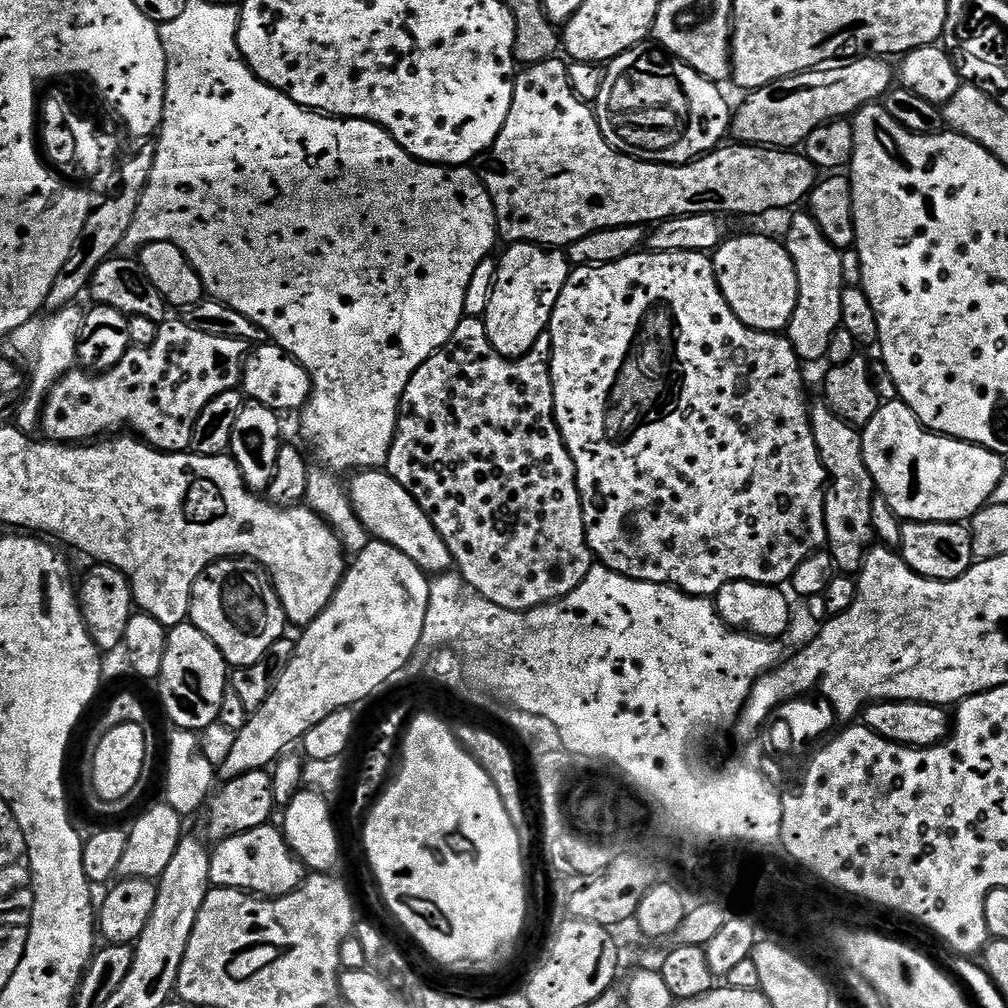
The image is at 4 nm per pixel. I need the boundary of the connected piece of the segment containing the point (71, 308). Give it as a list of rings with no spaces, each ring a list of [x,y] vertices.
[[[68,305],[45,317],[48,319],[44,322],[42,322],[44,319],[40,318],[26,322],[12,332],[8,338],[8,342],[18,353],[32,356],[32,376],[28,394],[23,398],[16,414],[16,420],[14,420],[17,428],[28,435],[33,435],[34,430],[37,431],[41,425],[44,402],[47,400],[49,390],[77,363],[77,339],[84,321],[83,309],[79,308],[77,305]]]

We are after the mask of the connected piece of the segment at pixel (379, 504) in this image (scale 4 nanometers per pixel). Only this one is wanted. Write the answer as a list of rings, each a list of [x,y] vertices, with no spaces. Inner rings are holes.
[[[360,470],[351,477],[352,488],[347,489],[356,517],[362,522],[369,537],[385,540],[390,546],[402,550],[410,562],[429,574],[444,574],[453,567],[450,546],[442,542],[442,534],[434,530],[434,522],[426,518],[422,506],[386,470]]]

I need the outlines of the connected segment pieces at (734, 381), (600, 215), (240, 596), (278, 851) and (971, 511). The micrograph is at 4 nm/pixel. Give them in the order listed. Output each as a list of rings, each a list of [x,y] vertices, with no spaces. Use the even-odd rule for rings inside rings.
[[[637,250],[631,256],[622,258],[618,262],[609,264],[585,264],[576,266],[569,271],[568,285],[558,294],[558,302],[554,306],[554,314],[548,323],[547,336],[552,343],[552,389],[554,390],[554,410],[556,411],[556,425],[564,439],[564,445],[568,447],[570,458],[576,467],[576,485],[580,491],[582,502],[582,518],[584,519],[584,533],[588,539],[588,547],[592,549],[593,557],[603,567],[614,570],[626,578],[645,580],[655,584],[671,584],[673,588],[680,589],[688,596],[715,597],[726,582],[758,582],[759,584],[771,584],[784,586],[792,579],[792,575],[798,570],[802,562],[811,556],[813,552],[825,547],[828,535],[826,534],[826,514],[824,513],[824,493],[826,491],[826,477],[822,458],[818,454],[818,446],[814,442],[812,433],[812,418],[810,415],[810,400],[804,397],[804,376],[800,373],[802,361],[796,355],[794,346],[788,341],[787,335],[774,332],[759,332],[750,326],[746,326],[730,310],[722,290],[718,286],[716,271],[712,265],[712,257],[706,252],[649,252]]]
[[[543,60],[517,71],[510,114],[506,114],[506,122],[483,161],[484,191],[496,211],[497,233],[512,244],[542,244],[563,249],[598,230],[631,224],[655,226],[675,216],[707,212],[729,217],[760,216],[763,212],[803,205],[818,183],[816,165],[800,150],[732,142],[688,164],[653,164],[651,160],[627,156],[606,142],[593,105],[578,98],[571,84],[569,65],[561,60]]]
[[[229,558],[211,564],[194,582],[188,615],[233,669],[254,666],[285,635],[286,621],[276,588],[268,571],[255,560]]]
[[[271,823],[254,830],[227,836],[211,849],[210,878],[218,888],[238,888],[242,892],[275,898],[293,892],[306,878],[305,865],[292,852],[283,831]]]
[[[899,398],[881,403],[874,418],[863,425],[860,441],[875,491],[904,522],[971,521],[991,501],[994,486],[1006,475],[1005,457],[965,440],[929,432]]]

